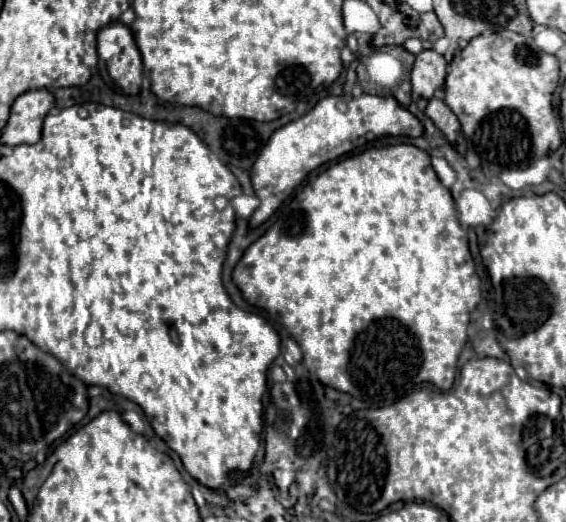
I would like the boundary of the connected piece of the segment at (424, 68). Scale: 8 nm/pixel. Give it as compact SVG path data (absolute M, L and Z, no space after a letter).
M426 49L416 55L414 69L410 73L412 93L424 99L432 99L434 91L444 85L446 79L446 59L434 49Z

